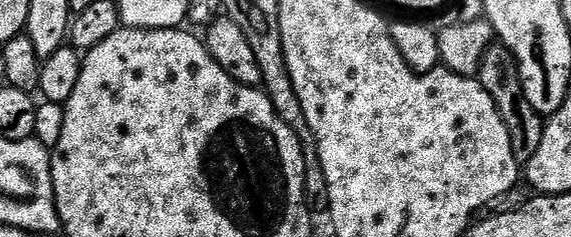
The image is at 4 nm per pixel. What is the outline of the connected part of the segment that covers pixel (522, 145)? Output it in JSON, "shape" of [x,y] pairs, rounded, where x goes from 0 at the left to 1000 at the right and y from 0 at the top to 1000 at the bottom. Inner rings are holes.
{"shape":[[[876,177],[858,186],[846,228],[834,333],[841,338],[846,380],[853,380],[853,397],[860,397],[860,430],[867,430],[867,447],[888,532],[888,565],[895,565],[895,633],[902,650],[907,696],[916,700],[932,667],[937,633],[944,633],[944,599],[951,599],[954,506],[937,464],[937,447],[930,447],[930,430],[923,430],[923,397],[916,397],[902,228],[895,228],[895,211],[886,186]]]}

